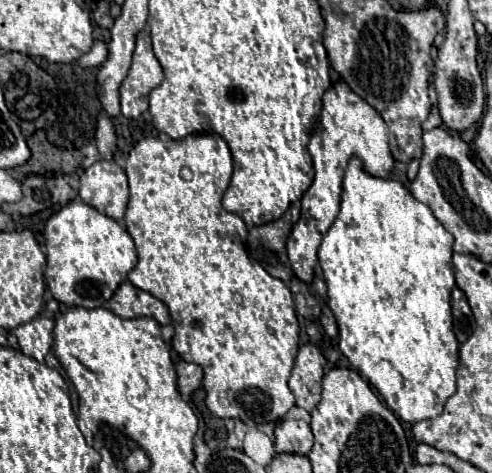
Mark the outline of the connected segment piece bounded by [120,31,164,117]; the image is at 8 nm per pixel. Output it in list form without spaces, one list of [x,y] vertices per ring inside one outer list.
[[[140,31],[136,35],[136,51],[132,67],[120,87],[120,103],[124,117],[140,117],[148,109],[148,95],[164,81],[164,71],[154,57],[150,33]]]

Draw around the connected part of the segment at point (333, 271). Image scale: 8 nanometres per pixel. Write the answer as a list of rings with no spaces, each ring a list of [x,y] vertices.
[[[352,157],[344,175],[342,183],[342,203],[340,213],[328,233],[322,239],[322,245],[318,249],[318,261],[324,273],[324,281],[328,285],[328,307],[332,309],[336,323],[338,323],[338,348],[346,359],[352,363],[352,367],[360,369],[358,373],[368,379],[368,383],[380,393],[380,397],[386,401],[386,405],[406,423],[418,423],[424,419],[432,419],[442,413],[446,399],[456,391],[456,365],[458,365],[458,341],[452,333],[452,313],[450,313],[450,291],[454,285],[454,265],[452,265],[452,243],[454,237],[440,225],[440,221],[434,217],[430,207],[416,201],[412,193],[394,179],[380,179],[372,177],[364,171],[362,161],[358,157]]]

